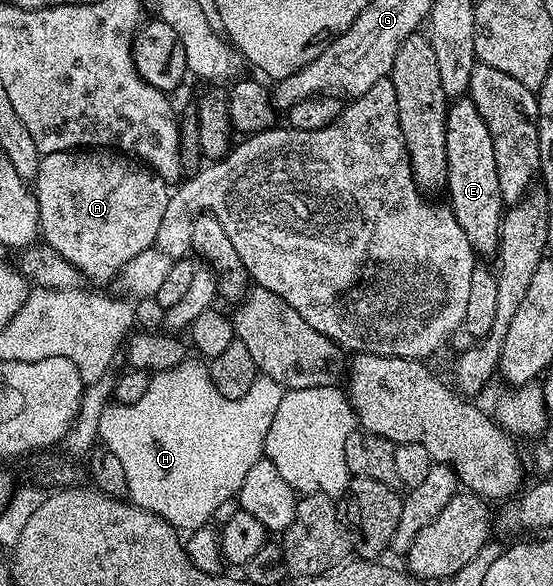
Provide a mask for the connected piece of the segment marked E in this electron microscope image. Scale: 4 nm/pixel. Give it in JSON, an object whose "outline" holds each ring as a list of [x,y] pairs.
{"outline":[[[468,95],[456,98],[447,111],[447,179],[447,204],[455,219],[459,219],[459,227],[463,227],[474,254],[496,254],[503,202],[495,171],[495,147],[491,144],[491,131],[487,131],[487,123],[479,115],[479,107]]]}

